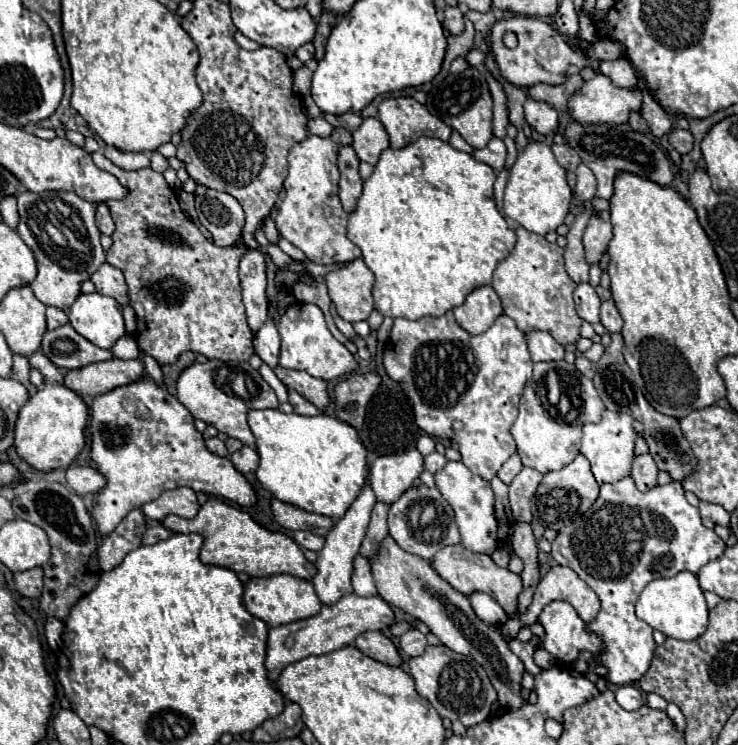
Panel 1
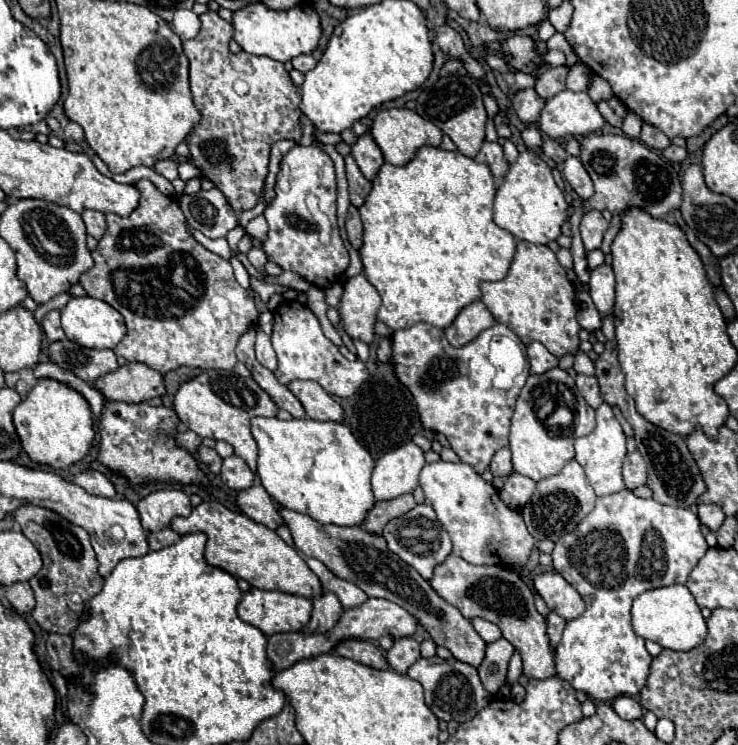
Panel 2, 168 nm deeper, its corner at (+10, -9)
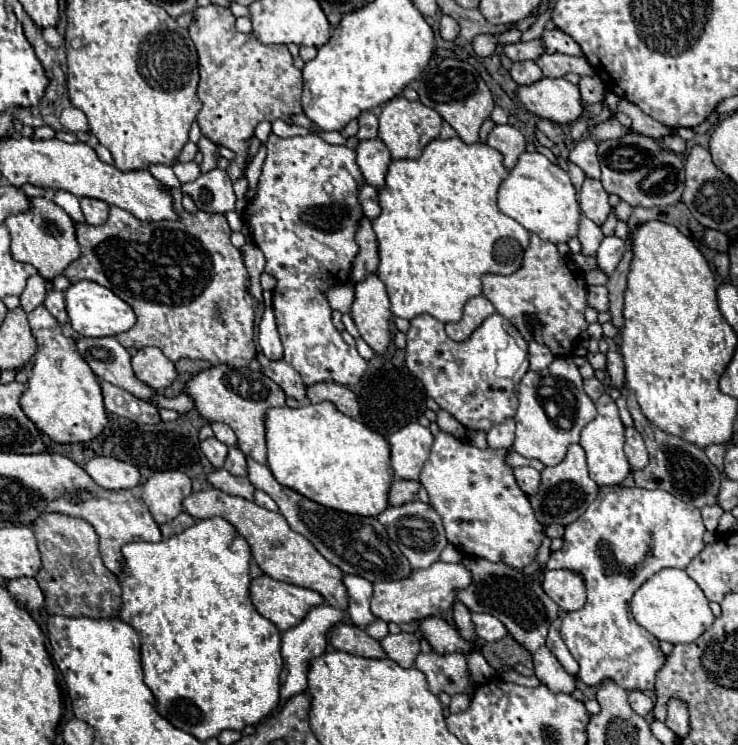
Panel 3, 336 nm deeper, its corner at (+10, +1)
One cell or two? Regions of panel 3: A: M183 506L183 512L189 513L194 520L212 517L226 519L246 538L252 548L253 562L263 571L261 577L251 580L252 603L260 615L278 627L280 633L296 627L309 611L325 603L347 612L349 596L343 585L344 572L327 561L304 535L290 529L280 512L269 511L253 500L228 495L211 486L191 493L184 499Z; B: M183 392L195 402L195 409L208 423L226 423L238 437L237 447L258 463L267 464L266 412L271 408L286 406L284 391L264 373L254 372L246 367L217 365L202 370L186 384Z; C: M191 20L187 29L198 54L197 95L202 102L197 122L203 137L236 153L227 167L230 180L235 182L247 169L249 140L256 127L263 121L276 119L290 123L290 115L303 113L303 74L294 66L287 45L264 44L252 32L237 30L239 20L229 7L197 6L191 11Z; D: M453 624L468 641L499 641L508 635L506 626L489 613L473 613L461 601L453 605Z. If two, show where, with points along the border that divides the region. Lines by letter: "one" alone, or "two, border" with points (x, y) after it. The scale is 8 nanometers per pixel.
A: two, border (263, 574), (268, 574), (278, 580), (311, 588), (326, 602)
B: one
C: one
D: two, border (472, 612), (470, 619), (478, 640)

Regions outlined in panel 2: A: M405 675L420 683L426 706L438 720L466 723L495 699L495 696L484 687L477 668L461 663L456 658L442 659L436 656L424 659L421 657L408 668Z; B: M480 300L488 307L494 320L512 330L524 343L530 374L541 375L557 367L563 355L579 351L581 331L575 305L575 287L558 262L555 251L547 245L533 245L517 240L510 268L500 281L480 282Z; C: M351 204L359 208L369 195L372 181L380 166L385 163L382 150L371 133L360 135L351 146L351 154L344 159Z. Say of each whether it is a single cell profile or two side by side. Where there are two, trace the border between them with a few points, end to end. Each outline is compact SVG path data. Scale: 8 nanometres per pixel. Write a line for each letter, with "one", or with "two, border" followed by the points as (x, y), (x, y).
A: one
B: two, border (527, 346), (530, 342), (536, 340), (541, 342), (558, 358)
C: two, border (351, 154), (350, 156), (356, 163), (359, 171), (370, 182)

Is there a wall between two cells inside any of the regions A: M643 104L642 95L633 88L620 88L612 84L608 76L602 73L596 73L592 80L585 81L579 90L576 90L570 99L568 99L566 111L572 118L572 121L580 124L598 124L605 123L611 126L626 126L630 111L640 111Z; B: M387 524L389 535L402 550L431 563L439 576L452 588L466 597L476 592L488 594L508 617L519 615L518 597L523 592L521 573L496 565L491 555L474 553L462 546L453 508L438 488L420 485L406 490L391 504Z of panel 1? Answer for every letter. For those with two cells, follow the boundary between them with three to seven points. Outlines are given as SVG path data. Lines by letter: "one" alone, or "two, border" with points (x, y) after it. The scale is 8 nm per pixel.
A: one
B: two, border (460, 543), (446, 545), (440, 549), (433, 557), (431, 563)

